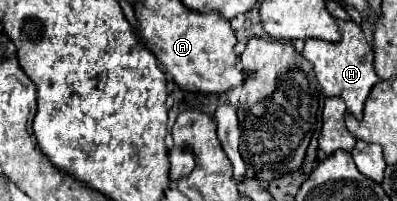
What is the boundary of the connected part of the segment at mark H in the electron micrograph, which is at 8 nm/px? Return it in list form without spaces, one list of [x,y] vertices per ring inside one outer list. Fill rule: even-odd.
[[[339,21],[341,29],[341,41],[321,41],[321,39],[307,39],[303,57],[309,59],[315,67],[315,75],[321,83],[321,89],[327,97],[341,97],[347,103],[347,111],[361,119],[363,115],[363,103],[373,89],[373,85],[379,81],[379,77],[373,71],[373,49],[369,47],[361,27],[353,21]]]

